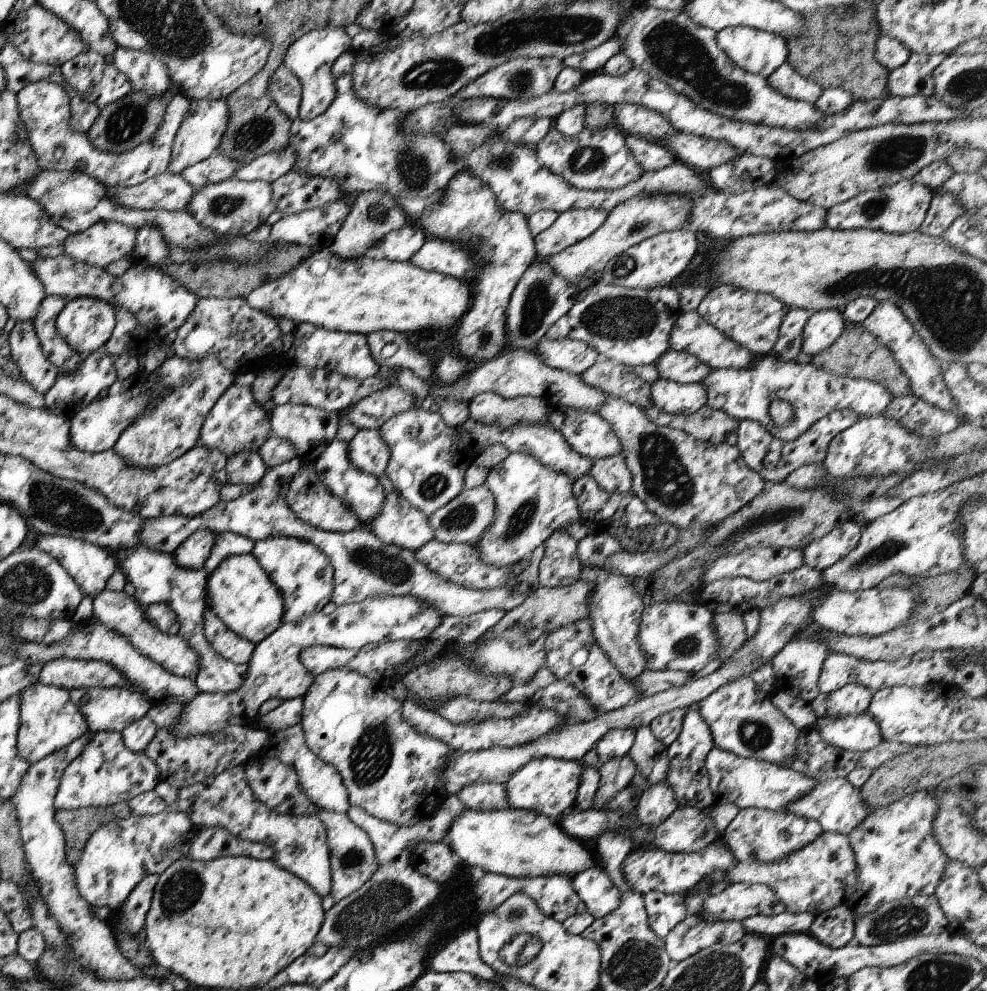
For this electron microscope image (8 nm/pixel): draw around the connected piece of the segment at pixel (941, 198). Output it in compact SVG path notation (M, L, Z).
M948 192L944 194L936 194L931 199L930 207L926 214L924 222L920 226L920 232L926 236L943 236L948 226L958 218L965 214L964 206L960 204L960 200Z

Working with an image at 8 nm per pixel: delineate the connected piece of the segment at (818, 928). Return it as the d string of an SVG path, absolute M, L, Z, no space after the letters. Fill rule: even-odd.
M838 906L815 916L809 935L831 948L842 948L854 941L855 920L853 911Z

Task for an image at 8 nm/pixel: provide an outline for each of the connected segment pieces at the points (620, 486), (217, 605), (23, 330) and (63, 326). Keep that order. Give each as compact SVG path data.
M622 454L592 460L592 468L588 474L605 492L619 494L631 492L632 474Z
M252 553L230 556L228 560L224 560L209 574L206 592L207 609L212 610L236 636L255 646L273 634L281 624L284 596Z
M15 322L9 334L9 346L12 360L19 372L34 391L44 395L52 388L58 376L58 368L44 356L33 322Z
M92 297L74 298L68 300L66 306L56 318L55 328L60 338L74 350L74 352L86 356L98 351L108 343L112 337L116 325L114 308L108 302L96 300Z

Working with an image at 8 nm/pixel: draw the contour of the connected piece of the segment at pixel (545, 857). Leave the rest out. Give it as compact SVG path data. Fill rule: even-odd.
M511 807L502 810L469 810L460 812L460 816L448 826L445 842L449 846L454 857L468 868L480 867L486 873L502 874L511 878L536 876L552 876L552 874L580 874L588 868L599 865L599 860L586 851L582 841L570 838L562 828L550 817L540 815L525 809Z

